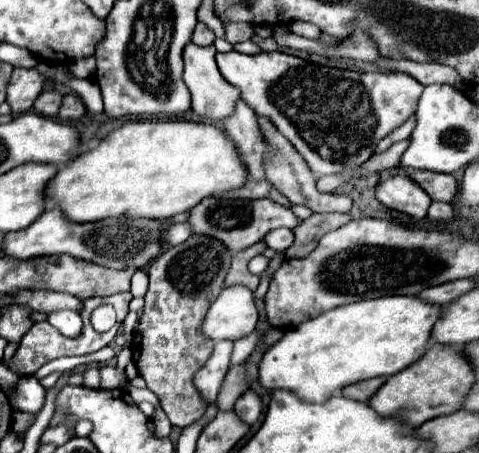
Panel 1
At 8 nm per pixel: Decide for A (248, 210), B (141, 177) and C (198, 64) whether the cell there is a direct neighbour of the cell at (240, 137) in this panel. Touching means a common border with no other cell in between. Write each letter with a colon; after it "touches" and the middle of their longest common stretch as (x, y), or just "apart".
A: apart
B: touches (233, 142)
C: touches (233, 110)

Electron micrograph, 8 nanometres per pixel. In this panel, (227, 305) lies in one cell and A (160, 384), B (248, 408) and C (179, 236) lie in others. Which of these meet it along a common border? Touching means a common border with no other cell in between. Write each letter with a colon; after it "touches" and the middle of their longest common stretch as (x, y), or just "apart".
A: touches (204, 318)
B: apart
C: apart

